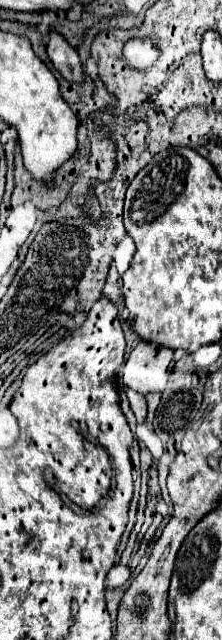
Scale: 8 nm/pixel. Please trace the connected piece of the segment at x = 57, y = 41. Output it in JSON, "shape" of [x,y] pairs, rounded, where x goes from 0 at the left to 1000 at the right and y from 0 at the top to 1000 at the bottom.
{"shape":[[[225,52],[225,64],[216,64],[207,80],[216,80],[216,89],[225,89],[234,102],[252,105],[252,111],[297,127],[315,127],[315,130],[369,130],[378,127],[360,89],[351,89],[342,77],[324,77],[279,55]]]}

